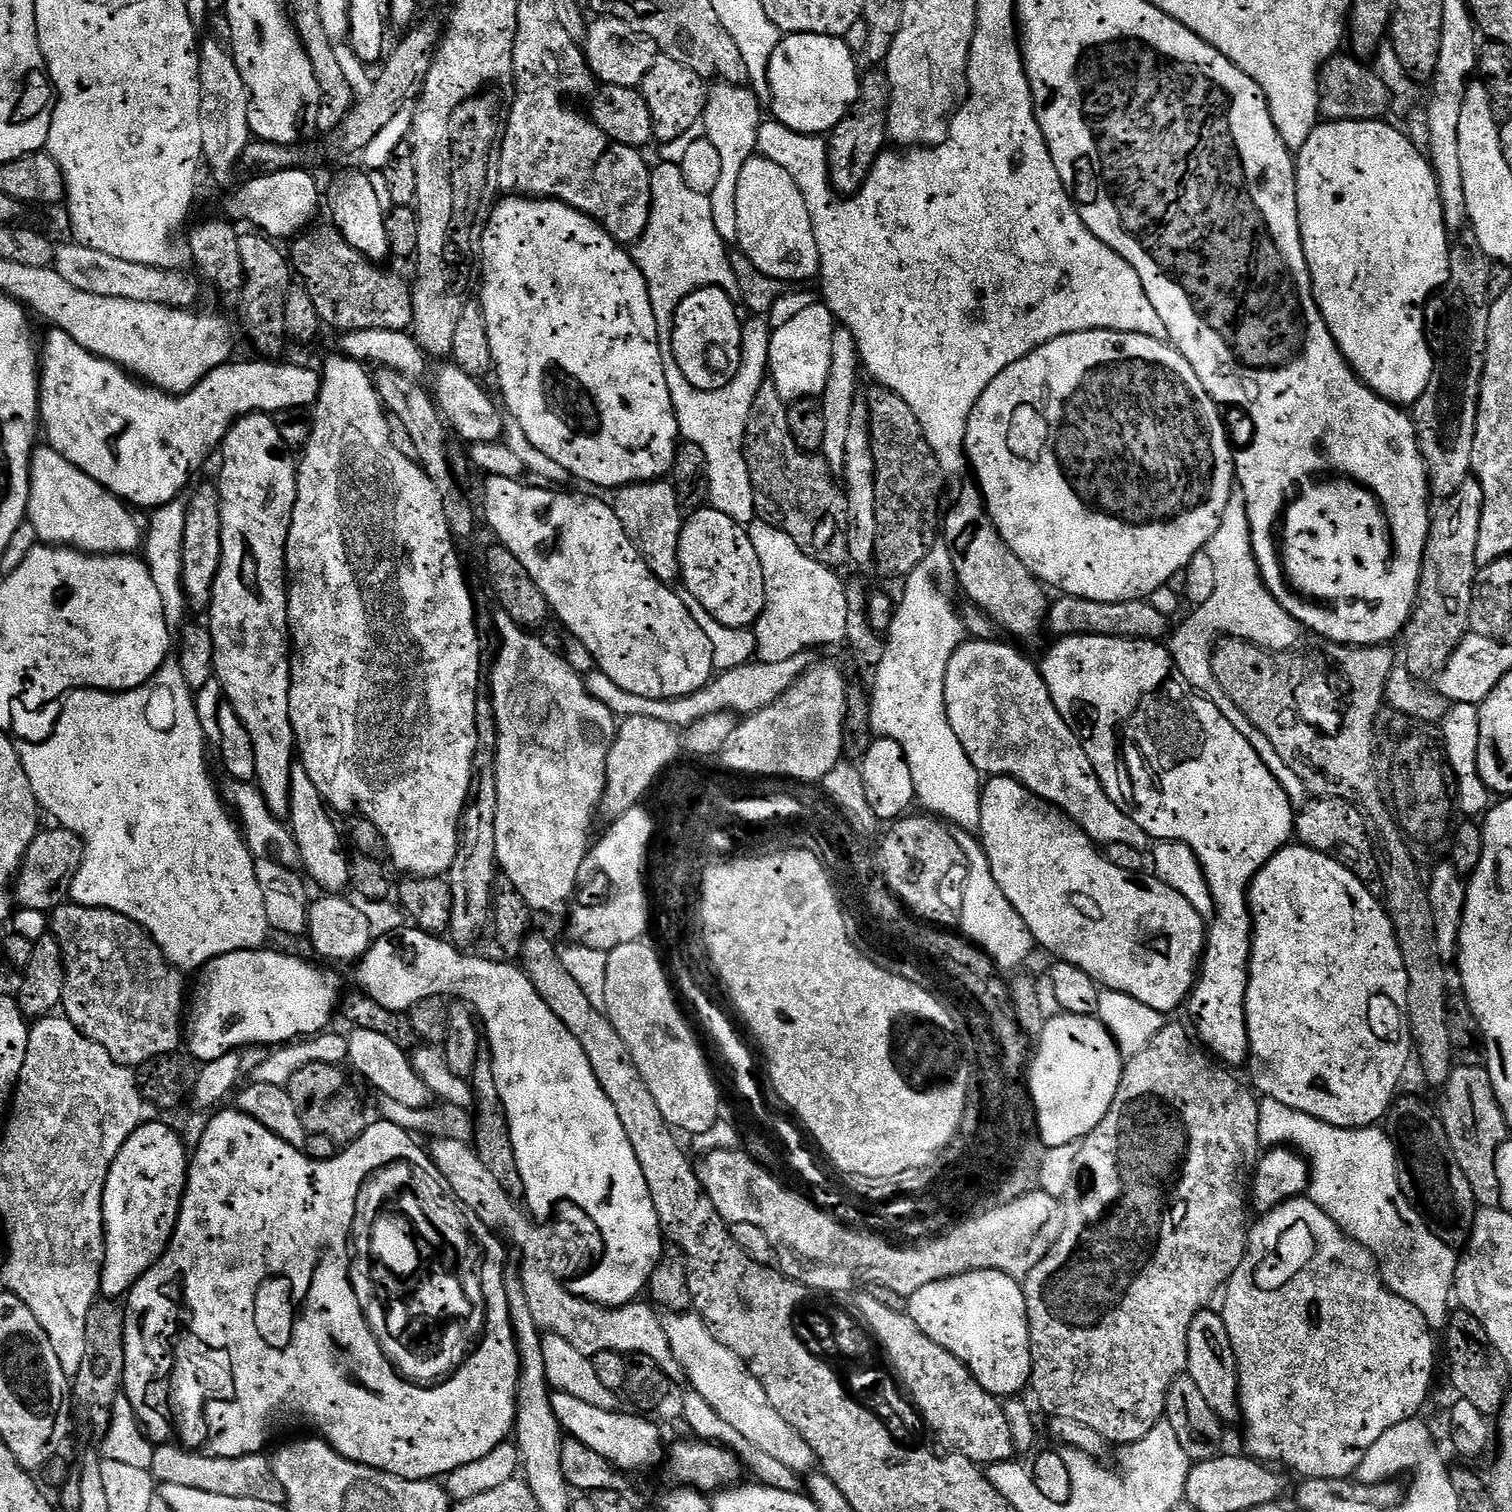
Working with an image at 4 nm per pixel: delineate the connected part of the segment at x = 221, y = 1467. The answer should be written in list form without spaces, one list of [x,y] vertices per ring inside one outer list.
[[[168,1443],[172,1444],[154,1447],[154,1462],[150,1471],[157,1485],[181,1484],[194,1486],[194,1490],[206,1490],[210,1494],[223,1494],[226,1498],[262,1498],[262,1502],[285,1503],[284,1491],[272,1473],[272,1461],[267,1455],[242,1458],[218,1458],[207,1454],[191,1456],[176,1445],[179,1443]]]

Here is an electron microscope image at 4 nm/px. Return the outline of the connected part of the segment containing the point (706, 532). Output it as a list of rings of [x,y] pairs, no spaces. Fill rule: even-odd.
[[[709,506],[697,507],[693,512],[689,520],[687,517],[683,521],[678,538],[682,588],[690,591],[722,626],[751,629],[767,600],[762,562],[758,562],[748,528]]]

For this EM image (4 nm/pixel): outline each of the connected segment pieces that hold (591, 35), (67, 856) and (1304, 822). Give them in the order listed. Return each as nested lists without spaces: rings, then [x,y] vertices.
[[[596,16],[587,25],[587,32],[582,41],[584,56],[593,77],[604,86],[626,86],[639,89],[646,74],[654,66],[658,49],[649,36],[635,32],[630,25],[616,16]]]
[[[63,826],[45,827],[34,838],[14,877],[14,900],[32,912],[51,913],[72,895],[72,883],[84,861],[85,841],[77,832]]]
[[[1316,798],[1311,802],[1305,803],[1295,817],[1295,839],[1305,848],[1313,848],[1327,856],[1333,856],[1339,864],[1346,866],[1346,870],[1350,870],[1362,883],[1367,884],[1370,891],[1383,893],[1384,883],[1380,880],[1376,850],[1370,839],[1370,825],[1362,813],[1345,800]]]

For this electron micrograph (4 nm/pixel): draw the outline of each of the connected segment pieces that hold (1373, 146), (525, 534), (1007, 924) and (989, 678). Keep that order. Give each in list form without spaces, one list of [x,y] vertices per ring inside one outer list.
[[[1383,119],[1333,120],[1317,123],[1316,129],[1310,134],[1310,138],[1306,138],[1306,146],[1299,148],[1294,156],[1296,162],[1296,193],[1298,194],[1298,222],[1300,223],[1302,246],[1312,279],[1314,298],[1318,302],[1318,310],[1322,314],[1338,350],[1356,371],[1356,377],[1370,390],[1394,405],[1412,406],[1415,405],[1418,398],[1422,398],[1422,394],[1432,377],[1434,361],[1430,340],[1424,330],[1424,318],[1426,305],[1448,281],[1450,233],[1444,224],[1438,182],[1432,172],[1432,166],[1427,155],[1421,149],[1419,152],[1394,125],[1384,123]]]
[[[489,476],[483,482],[483,523],[485,520],[500,539],[497,540],[499,547],[510,550],[510,554],[526,566],[526,574],[530,574],[538,590],[542,590],[555,619],[557,616],[565,624],[564,628],[581,640],[596,660],[599,671],[622,686],[622,690],[630,690],[630,694],[659,700],[677,700],[707,686],[714,675],[710,639],[691,618],[678,591],[654,578],[626,530],[622,530],[622,522],[618,522],[611,503],[591,500],[580,492],[568,492],[572,490],[553,490],[548,486],[531,488],[525,482],[510,478]]]
[[[957,831],[955,833],[958,846],[962,846],[964,864],[968,868],[968,877],[964,880],[964,893],[958,896],[959,931],[980,951],[992,959],[997,969],[1016,968],[1028,960],[1034,949],[1034,941],[1026,922],[1022,922],[1022,914],[1010,906],[1006,894],[998,890],[998,882],[994,882],[994,874],[990,870],[990,862],[984,853],[984,845],[973,833]]]
[[[965,639],[960,648],[954,650],[950,666],[946,666],[946,718],[950,718],[950,730],[958,734],[966,758],[970,758],[972,765],[985,777],[1009,776],[1041,800],[1056,805],[1097,845],[1121,844],[1147,849],[1150,838],[1142,826],[1122,814],[1106,794],[1079,738],[1066,726],[1062,714],[1058,714],[1039,667],[1035,663],[1032,665],[1018,649],[999,644],[998,640]]]

